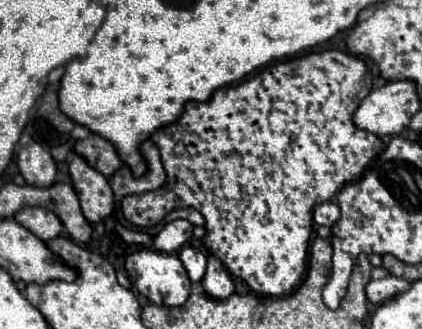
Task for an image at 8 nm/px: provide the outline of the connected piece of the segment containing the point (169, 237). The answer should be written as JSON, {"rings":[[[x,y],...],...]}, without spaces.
{"rings":[[[176,219],[168,223],[156,237],[154,237],[154,249],[162,253],[174,253],[184,243],[188,243],[194,235],[194,225],[186,219]]]}

